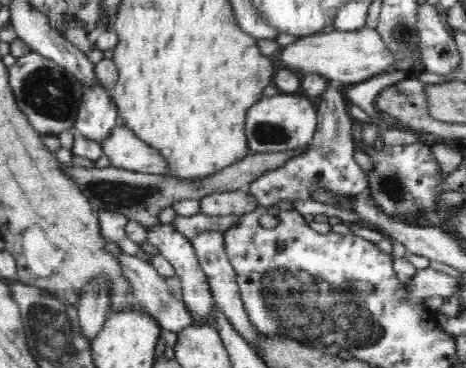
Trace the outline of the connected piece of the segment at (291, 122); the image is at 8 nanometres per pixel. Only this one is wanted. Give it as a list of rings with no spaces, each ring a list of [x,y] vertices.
[[[277,93],[260,98],[246,112],[246,137],[253,153],[283,152],[309,145],[316,131],[317,111],[302,93]]]

